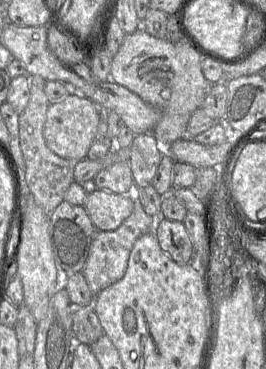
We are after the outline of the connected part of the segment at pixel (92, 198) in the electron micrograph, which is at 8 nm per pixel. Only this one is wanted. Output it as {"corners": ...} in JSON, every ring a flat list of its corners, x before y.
{"corners":[[97,189,87,195,84,208,97,230,114,231,132,213,134,197]]}

